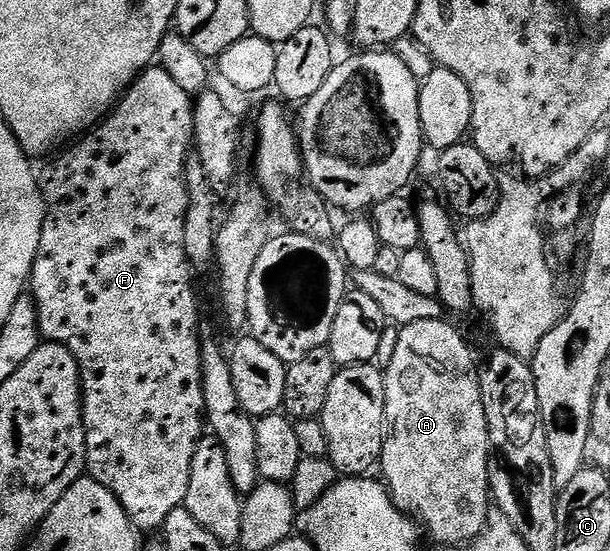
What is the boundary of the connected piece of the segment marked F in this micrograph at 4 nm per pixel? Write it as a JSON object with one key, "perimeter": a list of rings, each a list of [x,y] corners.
{"perimeter":[[[150,65],[138,75],[137,80],[129,86],[129,90],[121,96],[116,106],[98,126],[92,128],[84,137],[78,138],[68,150],[61,153],[66,155],[58,154],[50,158],[46,162],[50,163],[39,171],[39,186],[45,202],[45,220],[43,233],[39,237],[39,253],[35,253],[35,265],[32,275],[29,276],[28,286],[37,306],[41,337],[42,340],[61,343],[67,349],[71,349],[81,370],[81,412],[85,426],[85,469],[88,478],[99,481],[99,485],[115,493],[119,505],[123,505],[134,528],[141,533],[160,532],[165,526],[167,517],[171,517],[175,509],[185,506],[187,485],[191,485],[191,461],[207,427],[201,384],[197,295],[193,292],[194,272],[183,249],[183,221],[187,213],[184,167],[192,146],[193,99],[187,93],[183,93],[181,86],[159,65]]]}

